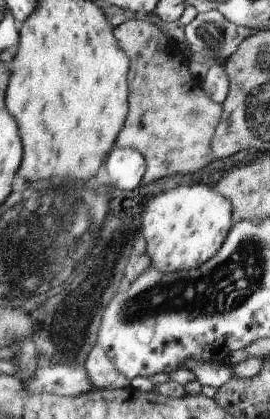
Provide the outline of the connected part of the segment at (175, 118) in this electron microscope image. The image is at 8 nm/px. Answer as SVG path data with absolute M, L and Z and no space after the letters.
M134 18L114 27L120 48L131 59L128 73L128 119L117 137L118 148L141 149L149 161L149 173L143 183L159 177L193 173L215 159L212 137L223 115L223 105L213 101L188 70L185 59L177 53L173 40L156 25Z

